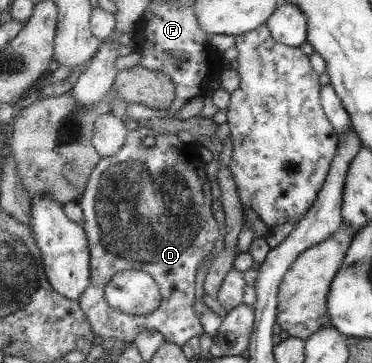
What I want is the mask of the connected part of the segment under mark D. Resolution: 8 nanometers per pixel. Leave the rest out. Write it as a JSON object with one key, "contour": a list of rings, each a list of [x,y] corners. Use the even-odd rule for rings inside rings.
{"contour":[[[140,123],[137,129],[129,132],[120,153],[102,158],[93,170],[87,189],[78,201],[84,215],[83,225],[92,258],[92,283],[81,297],[80,305],[88,314],[99,339],[115,338],[116,341],[133,342],[141,332],[159,331],[167,342],[183,346],[193,336],[200,337],[206,333],[196,312],[197,272],[203,258],[212,254],[211,250],[215,248],[217,240],[224,236],[224,232],[213,216],[213,194],[205,165],[193,144],[182,142],[175,134],[163,134]],[[151,135],[157,138],[154,147],[144,143]],[[127,270],[148,272],[160,285],[163,300],[156,311],[140,317],[113,309],[109,304],[106,299],[107,285],[117,273]]]}

